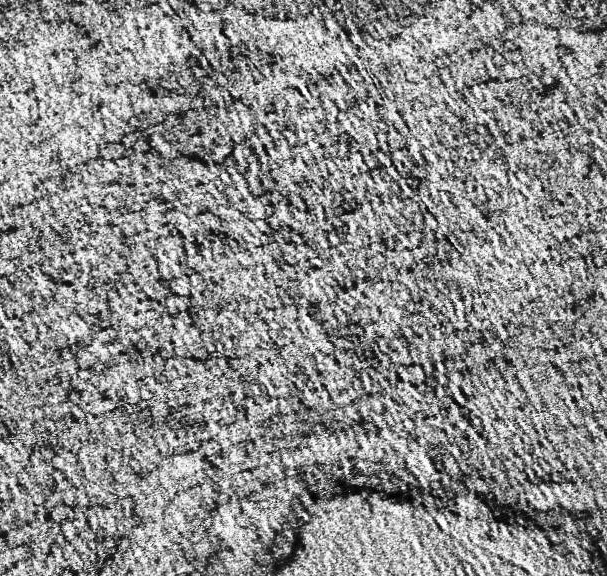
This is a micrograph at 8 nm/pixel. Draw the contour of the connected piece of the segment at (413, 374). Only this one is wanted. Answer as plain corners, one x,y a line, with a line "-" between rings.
412,365
412,367
406,367
406,379
412,385
422,385
426,381
426,373
420,365

